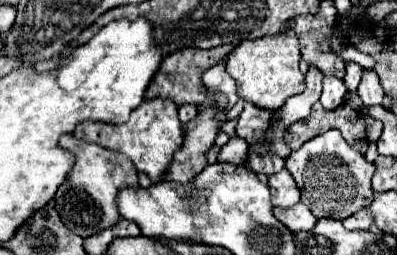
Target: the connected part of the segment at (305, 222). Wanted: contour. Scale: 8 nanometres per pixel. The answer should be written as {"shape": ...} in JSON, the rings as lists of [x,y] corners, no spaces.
{"shape":[[[297,203],[295,207],[289,207],[289,209],[275,207],[275,209],[273,209],[273,215],[275,215],[285,227],[289,227],[293,233],[295,233],[295,231],[311,231],[311,229],[317,225],[317,217],[315,217],[303,203]]]}

